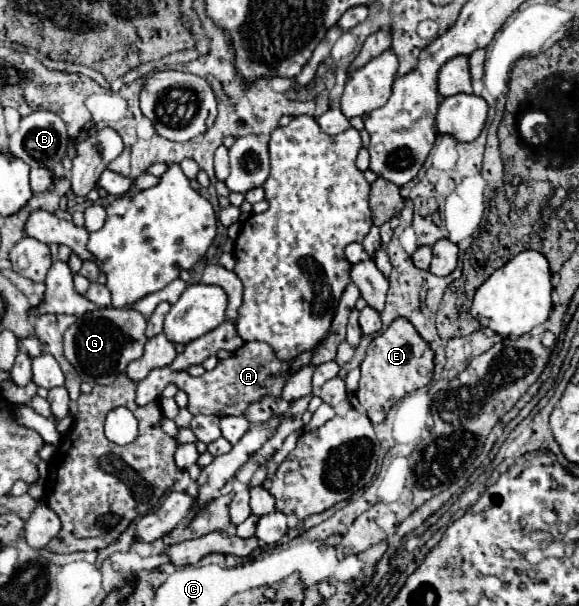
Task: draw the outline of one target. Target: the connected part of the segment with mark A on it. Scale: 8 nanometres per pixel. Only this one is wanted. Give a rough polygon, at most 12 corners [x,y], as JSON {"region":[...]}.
{"region":[[246,341],[212,371],[172,367],[138,381],[136,403],[174,383],[192,415],[238,415],[282,399],[292,361]]}

